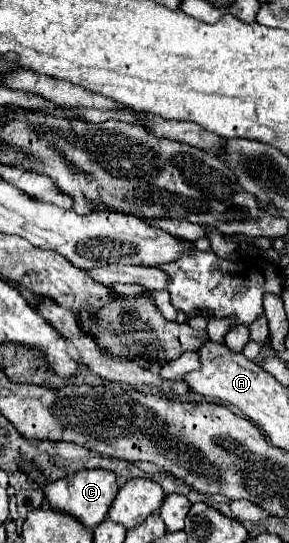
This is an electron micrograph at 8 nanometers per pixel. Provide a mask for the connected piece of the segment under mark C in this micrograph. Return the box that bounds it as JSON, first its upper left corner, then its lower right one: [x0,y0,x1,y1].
[44,469,118,527]

